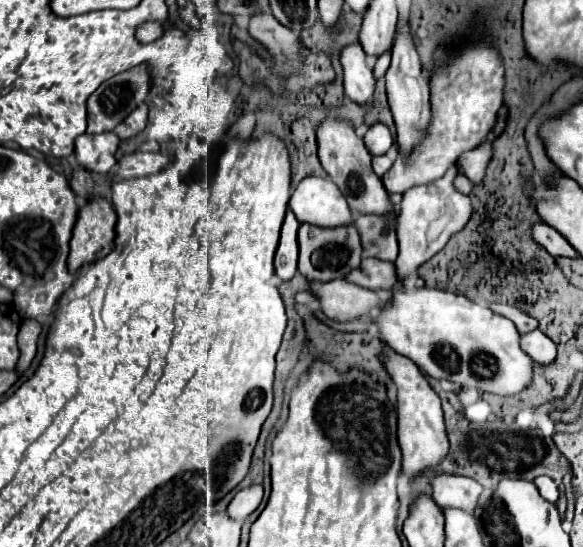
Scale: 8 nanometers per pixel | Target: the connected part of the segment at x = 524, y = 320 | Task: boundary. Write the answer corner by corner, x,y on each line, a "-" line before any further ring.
488,304
488,306
490,306
494,312
498,312
500,316
512,320
520,334
528,334
528,332
532,332
532,330
538,328
538,322
536,322
534,318
526,316
522,310
514,308
514,306
508,306
508,304

